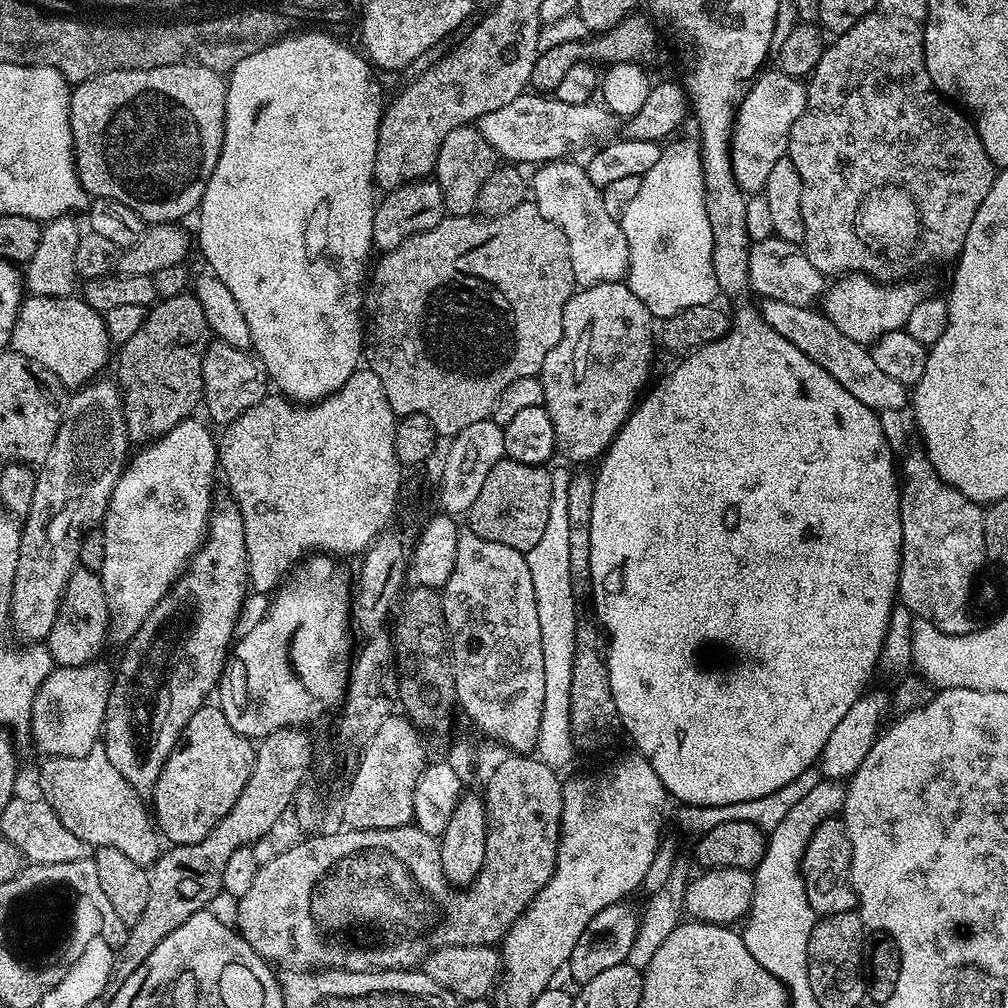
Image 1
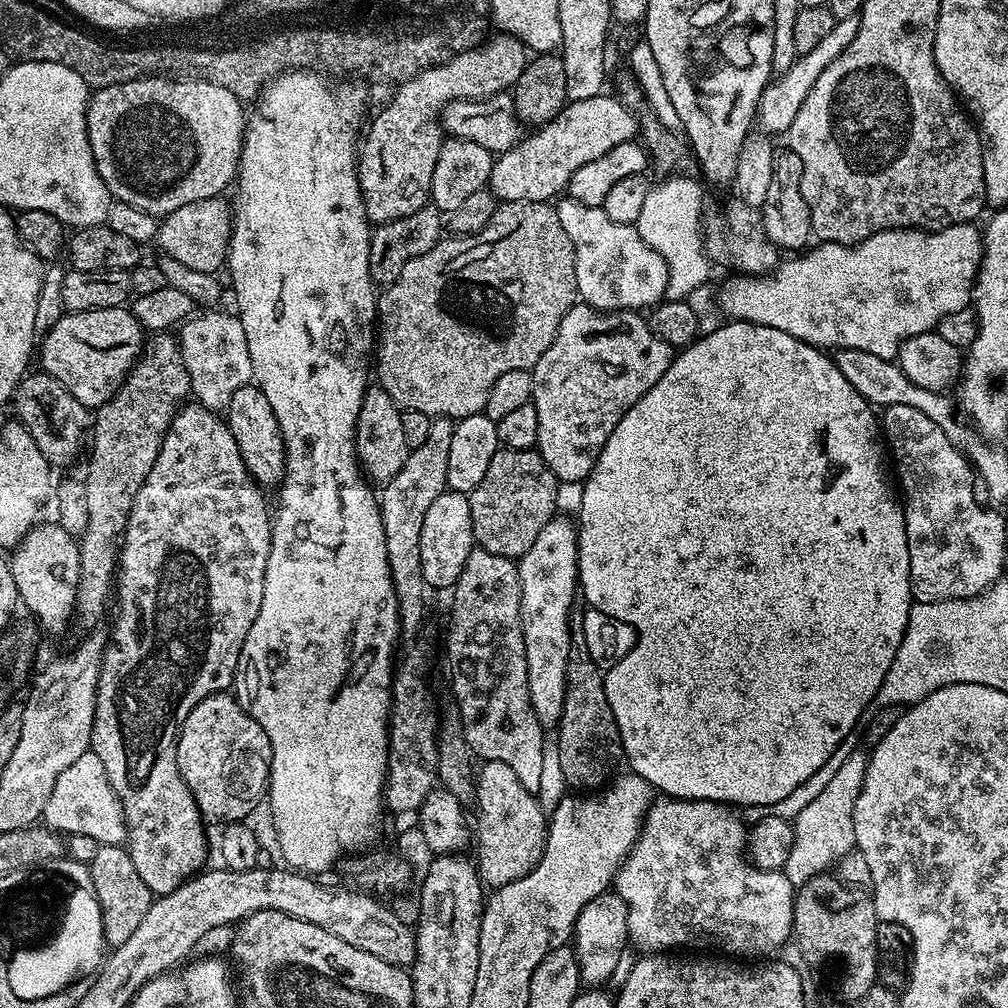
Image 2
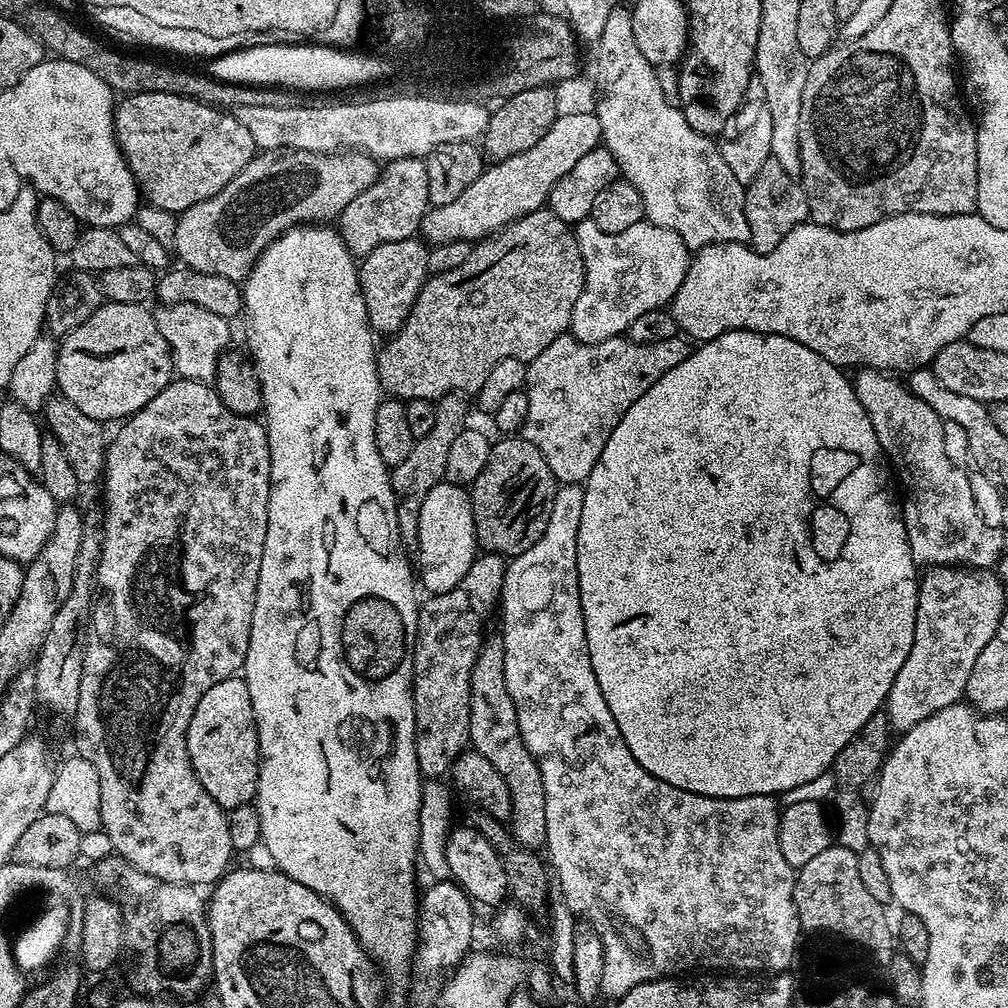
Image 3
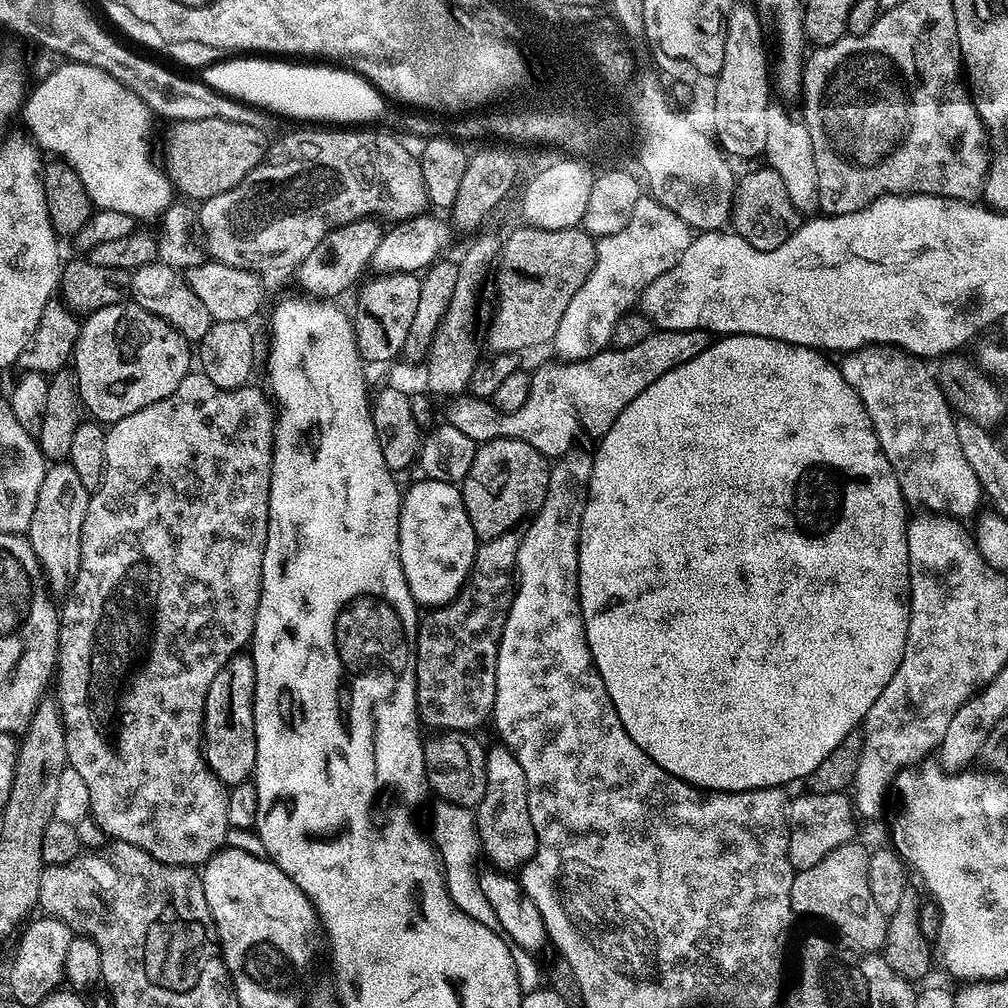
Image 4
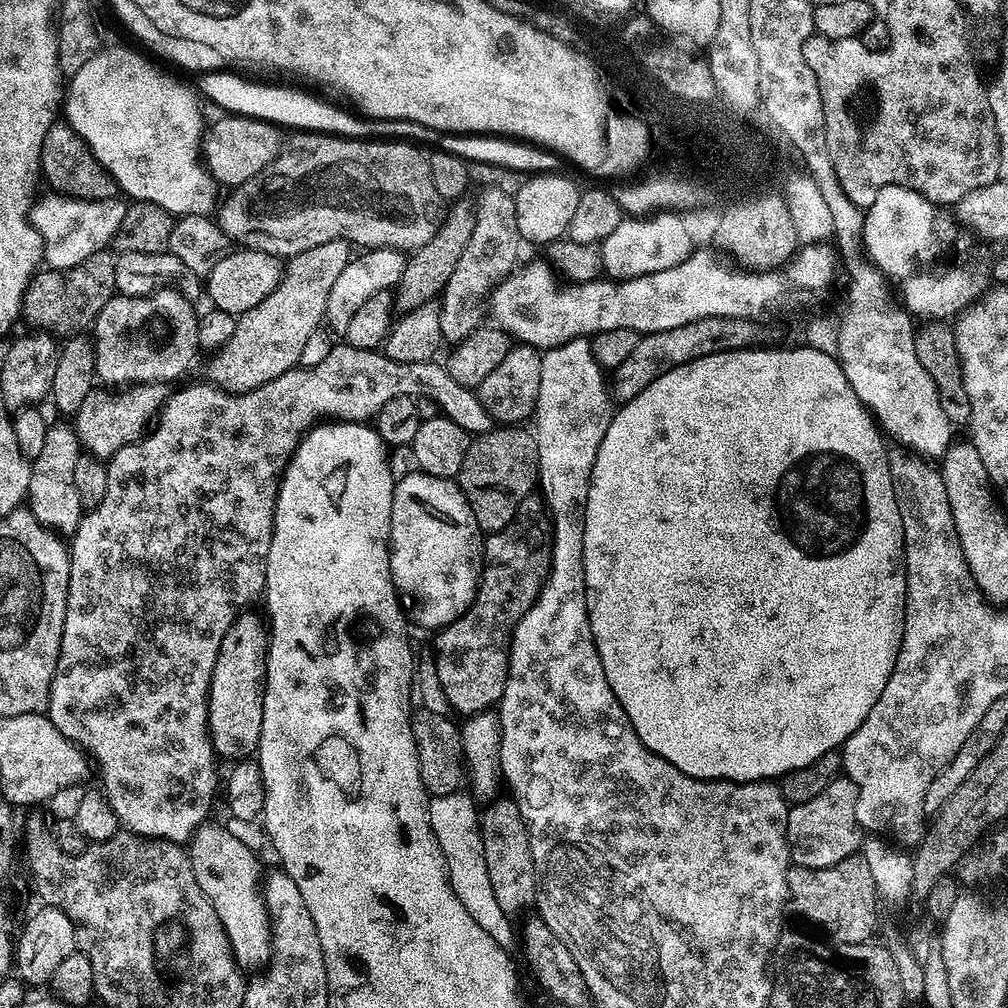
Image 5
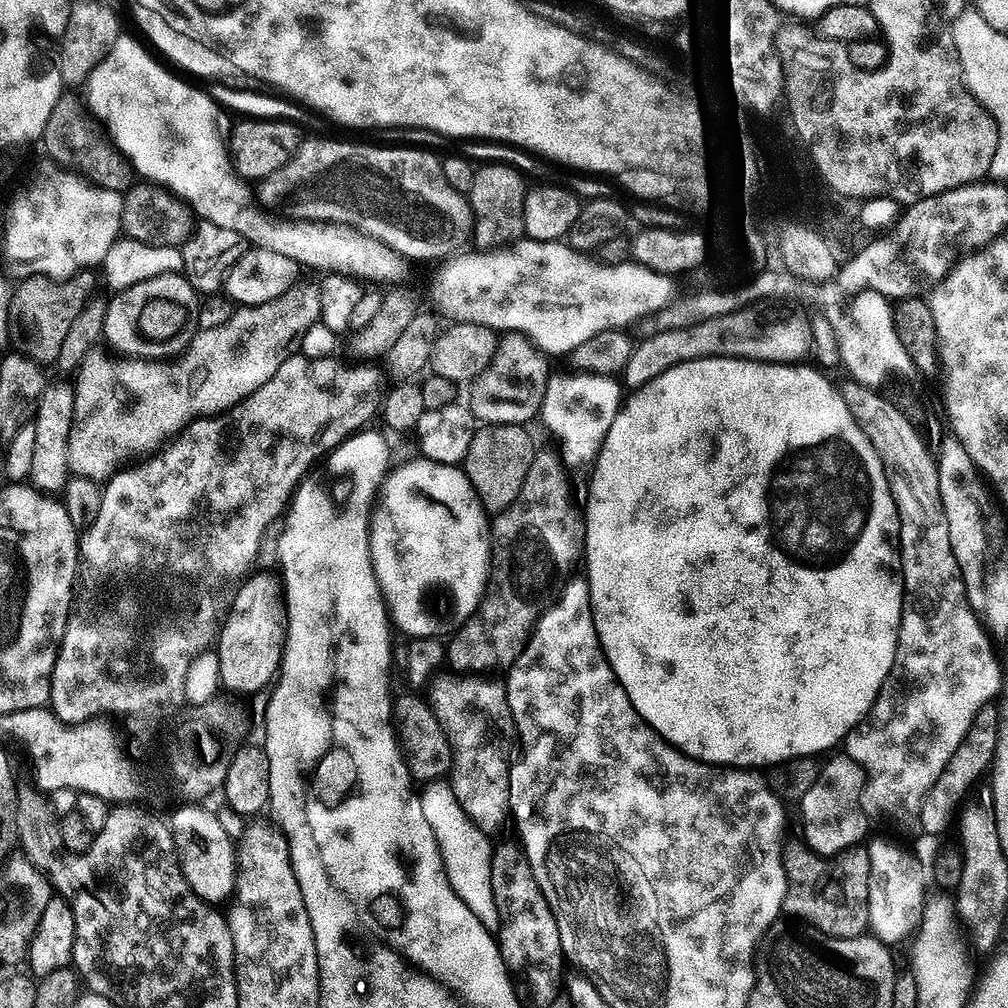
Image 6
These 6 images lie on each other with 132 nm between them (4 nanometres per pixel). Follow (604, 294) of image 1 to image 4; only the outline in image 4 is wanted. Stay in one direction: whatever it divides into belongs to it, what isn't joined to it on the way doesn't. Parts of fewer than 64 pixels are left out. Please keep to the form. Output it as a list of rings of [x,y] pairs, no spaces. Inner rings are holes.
[[[653,330],[646,342],[629,348],[609,347],[585,360],[570,360],[560,364],[544,364],[531,373],[530,394],[522,410],[499,412],[488,400],[462,394],[453,401],[447,421],[462,430],[466,438],[485,444],[498,438],[514,438],[534,446],[546,458],[563,458],[573,451],[576,436],[585,432],[599,438],[607,434],[610,426],[646,390],[646,386],[658,382],[662,374],[698,358],[710,343],[709,333],[698,330]]]

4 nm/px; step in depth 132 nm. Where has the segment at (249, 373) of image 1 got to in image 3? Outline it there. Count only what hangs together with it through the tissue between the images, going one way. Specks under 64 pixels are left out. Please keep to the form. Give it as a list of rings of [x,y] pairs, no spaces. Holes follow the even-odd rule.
[[[161,303],[159,307],[154,312],[156,325],[162,338],[166,338],[166,342],[172,347],[175,375],[186,380],[215,381],[218,362],[229,347],[229,321],[218,314],[210,314],[210,310],[202,310],[202,306],[197,304]]]

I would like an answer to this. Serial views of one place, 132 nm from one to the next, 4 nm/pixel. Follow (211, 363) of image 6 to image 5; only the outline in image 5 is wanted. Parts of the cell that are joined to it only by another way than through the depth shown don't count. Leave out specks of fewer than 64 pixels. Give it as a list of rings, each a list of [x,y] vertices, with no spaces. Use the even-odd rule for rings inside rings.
[[[338,239],[322,242],[322,246],[314,246],[314,250],[302,250],[302,254],[291,257],[283,265],[282,275],[275,290],[266,294],[266,298],[262,298],[262,302],[258,302],[254,310],[246,310],[236,317],[234,334],[230,334],[230,338],[218,354],[220,358],[216,362],[215,383],[230,392],[249,392],[286,374],[286,370],[297,367],[303,361],[300,359],[303,358],[316,327],[325,323],[326,298],[330,298],[330,289],[334,286],[334,281],[338,279],[338,274],[342,274],[342,270],[346,270],[353,255],[353,245],[347,240]],[[163,384],[137,385],[121,392],[124,392],[121,396],[106,396],[99,390],[93,390],[74,415],[74,431],[79,436],[81,445],[93,456],[110,458],[122,446],[141,439],[163,408],[166,399]]]

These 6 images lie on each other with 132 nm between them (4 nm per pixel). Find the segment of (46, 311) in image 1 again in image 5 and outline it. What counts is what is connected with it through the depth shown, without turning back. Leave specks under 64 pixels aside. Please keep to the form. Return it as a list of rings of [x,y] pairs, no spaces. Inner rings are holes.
[[[160,292],[153,293],[151,296],[113,296],[106,306],[98,314],[94,325],[95,347],[95,379],[101,384],[124,384],[120,386],[137,386],[144,384],[163,384],[167,385],[168,380],[176,380],[192,363],[196,360],[196,352],[201,351],[198,342],[198,326],[200,316],[197,309],[193,307],[188,311],[186,322],[172,322],[170,318],[160,318],[160,306],[164,310],[168,304],[160,302]]]

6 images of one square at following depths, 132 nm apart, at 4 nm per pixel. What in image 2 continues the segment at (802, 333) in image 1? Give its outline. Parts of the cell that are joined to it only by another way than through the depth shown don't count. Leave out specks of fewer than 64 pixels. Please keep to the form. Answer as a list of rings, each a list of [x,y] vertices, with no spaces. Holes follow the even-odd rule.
[[[849,348],[837,349],[834,354],[836,365],[845,375],[846,380],[873,407],[889,408],[892,405],[911,406],[916,410],[926,414],[928,418],[933,419],[937,424],[944,427],[951,427],[956,411],[955,401],[948,397],[947,393],[925,390],[916,386],[906,374],[902,373],[899,363],[892,360],[879,358],[878,355],[867,354],[862,350],[850,350]]]

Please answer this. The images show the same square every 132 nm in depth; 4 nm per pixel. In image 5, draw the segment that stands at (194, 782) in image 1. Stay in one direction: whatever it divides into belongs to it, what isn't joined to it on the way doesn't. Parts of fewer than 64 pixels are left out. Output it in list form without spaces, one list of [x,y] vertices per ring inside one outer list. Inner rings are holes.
[[[249,610],[236,620],[234,626],[222,638],[218,658],[214,662],[214,674],[208,687],[208,731],[212,733],[212,750],[221,761],[247,760],[259,749],[262,734],[262,706],[264,705],[264,675],[268,661],[268,629],[265,621]]]

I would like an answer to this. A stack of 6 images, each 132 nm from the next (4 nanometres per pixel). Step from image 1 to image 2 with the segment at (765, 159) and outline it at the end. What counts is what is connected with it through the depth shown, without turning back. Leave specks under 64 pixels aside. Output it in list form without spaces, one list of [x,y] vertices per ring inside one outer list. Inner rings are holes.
[[[859,15],[837,20],[834,30],[830,30],[830,34],[826,34],[826,38],[822,38],[822,42],[818,42],[818,46],[814,46],[814,50],[797,55],[790,70],[779,73],[766,86],[756,111],[759,127],[765,133],[787,133],[790,122],[794,122],[794,114],[798,114],[798,110],[802,110],[802,102],[806,102],[806,94],[810,94],[810,90],[814,90],[814,82],[818,82],[818,74],[822,74],[822,70],[826,70],[826,66],[830,66],[830,62],[834,62],[834,58],[838,58],[838,54],[842,54],[842,50],[846,50],[846,46],[850,46],[850,42],[854,42],[854,34],[858,34],[859,25]]]

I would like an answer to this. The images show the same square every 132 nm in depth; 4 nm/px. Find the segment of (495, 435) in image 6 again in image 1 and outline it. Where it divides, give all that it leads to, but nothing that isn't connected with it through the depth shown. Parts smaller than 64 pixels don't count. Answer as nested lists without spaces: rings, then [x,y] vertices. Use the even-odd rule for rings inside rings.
[[[505,458],[486,474],[482,491],[466,513],[467,527],[478,538],[490,538],[490,542],[502,542],[502,546],[527,554],[542,539],[550,518],[551,501],[552,473],[547,467]]]

